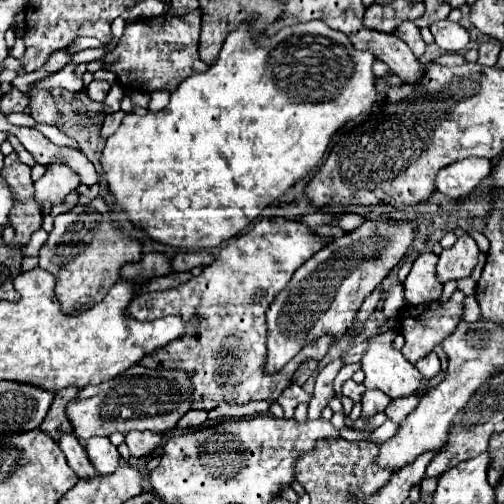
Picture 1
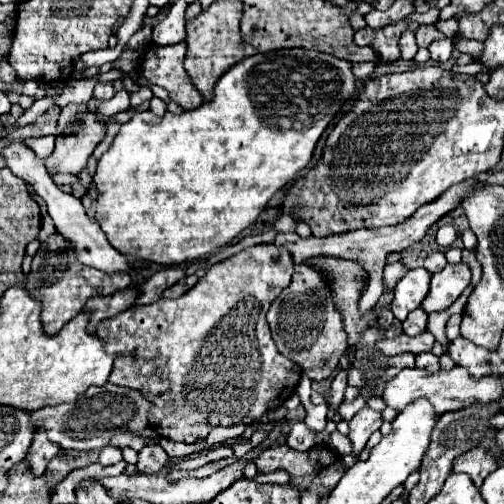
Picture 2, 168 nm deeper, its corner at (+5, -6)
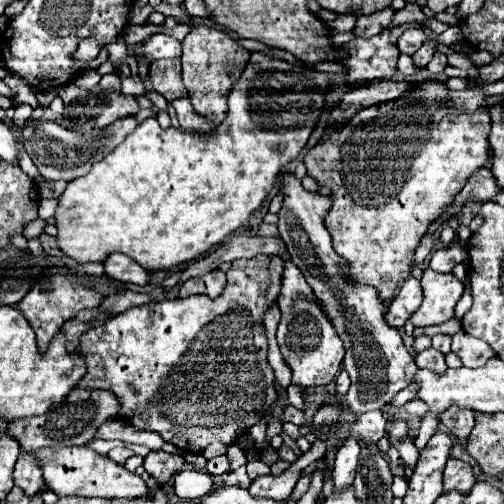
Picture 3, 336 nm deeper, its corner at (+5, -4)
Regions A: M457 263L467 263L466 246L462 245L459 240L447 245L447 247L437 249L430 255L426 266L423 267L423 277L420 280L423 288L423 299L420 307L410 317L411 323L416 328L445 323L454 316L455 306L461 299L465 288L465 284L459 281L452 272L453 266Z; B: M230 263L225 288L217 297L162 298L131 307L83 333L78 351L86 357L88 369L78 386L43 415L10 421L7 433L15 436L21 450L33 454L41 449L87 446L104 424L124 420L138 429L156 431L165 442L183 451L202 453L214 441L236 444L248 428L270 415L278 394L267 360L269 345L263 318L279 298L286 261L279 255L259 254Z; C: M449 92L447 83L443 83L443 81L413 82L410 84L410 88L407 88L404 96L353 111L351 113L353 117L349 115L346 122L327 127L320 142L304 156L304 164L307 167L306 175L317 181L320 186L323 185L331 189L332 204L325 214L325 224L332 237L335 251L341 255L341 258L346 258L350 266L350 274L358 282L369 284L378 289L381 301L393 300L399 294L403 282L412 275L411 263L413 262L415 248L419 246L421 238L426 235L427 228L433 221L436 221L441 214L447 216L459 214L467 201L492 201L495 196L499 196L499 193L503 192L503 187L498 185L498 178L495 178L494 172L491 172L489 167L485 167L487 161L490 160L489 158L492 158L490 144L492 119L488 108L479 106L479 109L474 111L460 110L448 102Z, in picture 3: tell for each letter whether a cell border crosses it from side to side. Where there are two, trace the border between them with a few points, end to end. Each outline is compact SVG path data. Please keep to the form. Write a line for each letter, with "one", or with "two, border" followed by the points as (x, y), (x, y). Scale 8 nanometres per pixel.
A: two, border (426, 266), (435, 271), (451, 272)
B: two, border (77, 386), (99, 387), (112, 390), (120, 402), (122, 419)
C: two, border (484, 166), (479, 168), (464, 183), (454, 195), (454, 198), (442, 210), (442, 214)

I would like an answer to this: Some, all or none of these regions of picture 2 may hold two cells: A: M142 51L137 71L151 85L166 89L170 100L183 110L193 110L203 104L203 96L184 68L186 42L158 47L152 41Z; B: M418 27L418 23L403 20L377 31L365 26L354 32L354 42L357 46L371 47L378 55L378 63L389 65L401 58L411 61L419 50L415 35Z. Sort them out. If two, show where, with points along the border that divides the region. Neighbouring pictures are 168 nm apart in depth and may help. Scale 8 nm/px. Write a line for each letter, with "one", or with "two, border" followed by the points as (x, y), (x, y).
A: one
B: two, border (414, 31), (409, 28), (398, 38), (399, 53), (402, 57)

